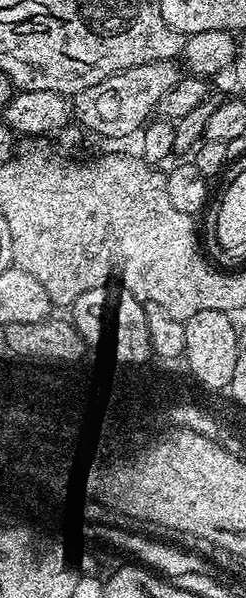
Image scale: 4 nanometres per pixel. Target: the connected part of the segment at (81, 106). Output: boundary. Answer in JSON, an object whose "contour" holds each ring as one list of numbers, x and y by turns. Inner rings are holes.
{"contour":[[158,60,133,66,105,78,105,82,97,82,97,86,89,86,89,90,75,93,74,119,76,121,79,119,78,123,88,133,96,132,97,135,108,136,111,140,131,136,135,131,136,135,152,119,161,98,165,98,165,94,169,94,169,90,173,90,173,86,177,86,177,82,181,79,181,72,178,72,175,66,177,66,175,60]]}

